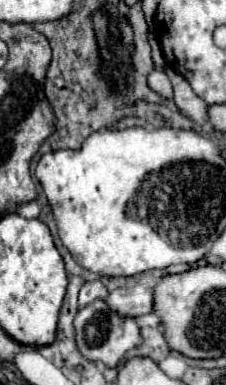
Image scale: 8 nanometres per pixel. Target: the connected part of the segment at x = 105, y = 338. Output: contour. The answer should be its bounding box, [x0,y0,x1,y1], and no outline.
[74,299,142,367]

